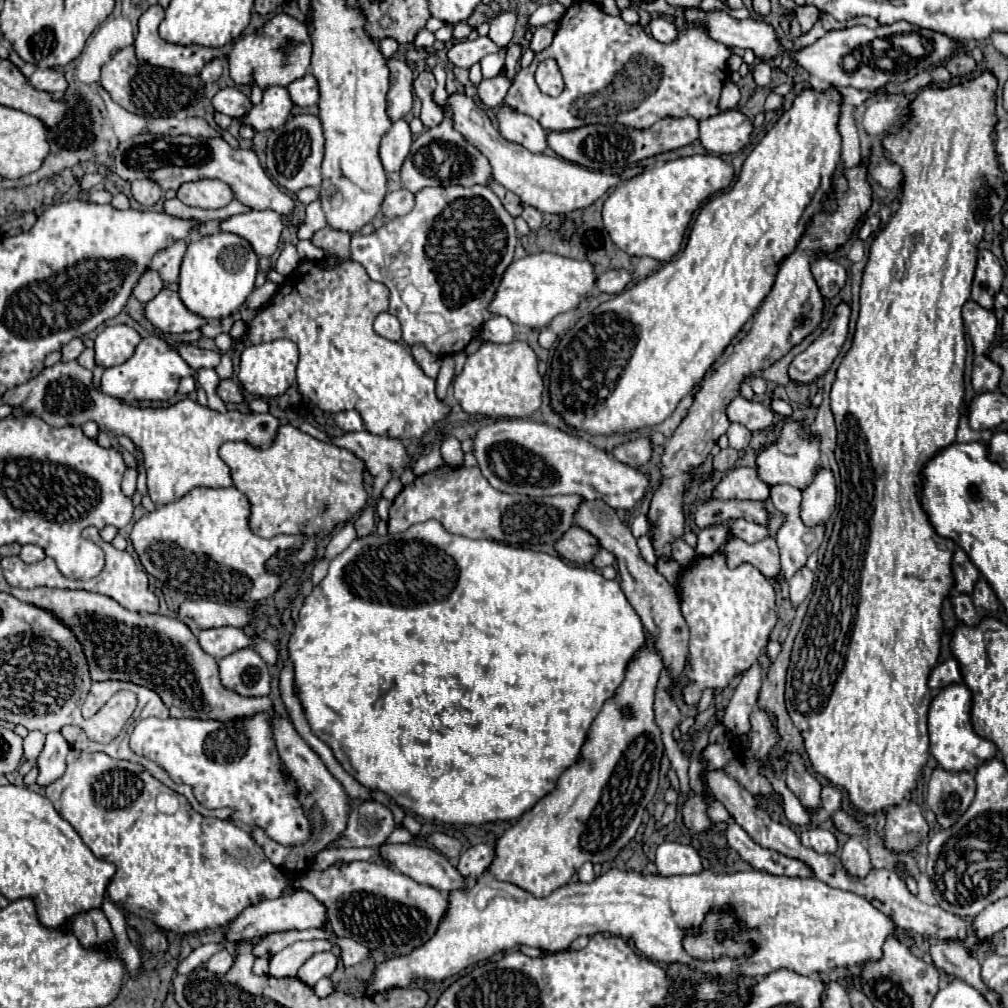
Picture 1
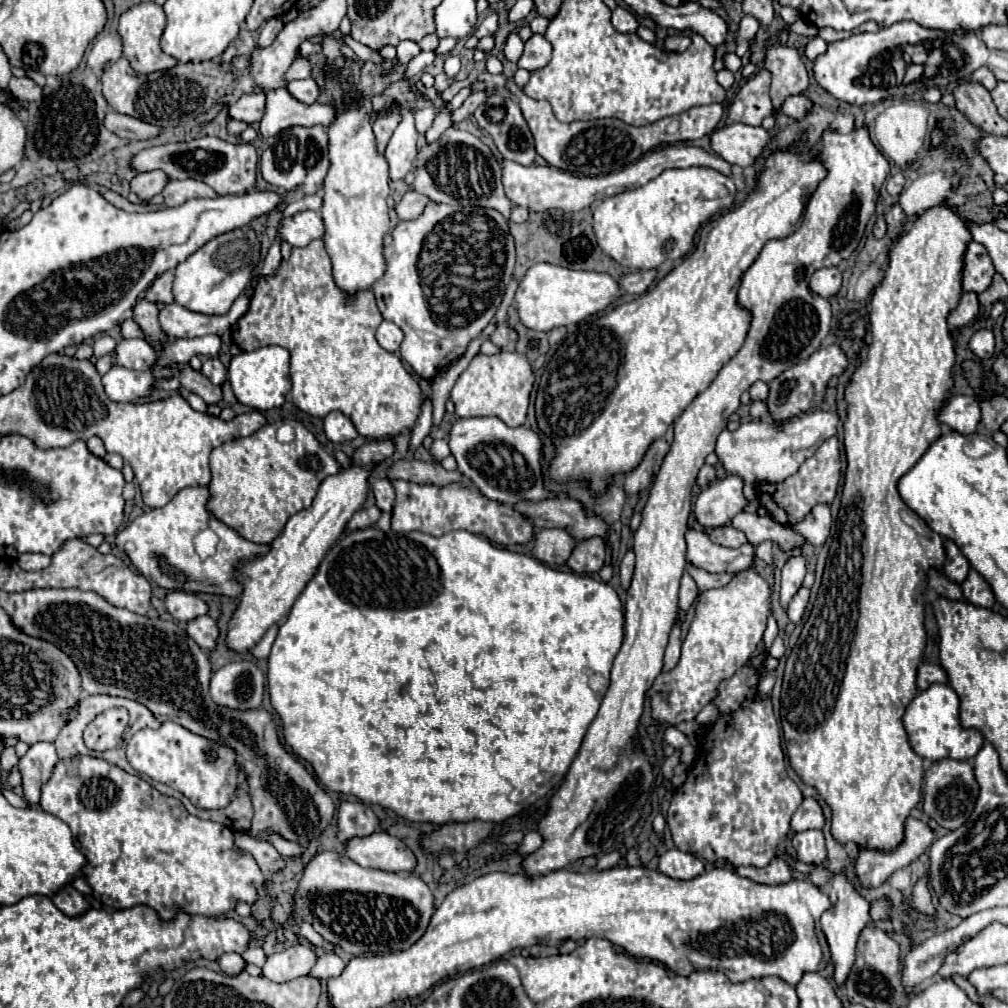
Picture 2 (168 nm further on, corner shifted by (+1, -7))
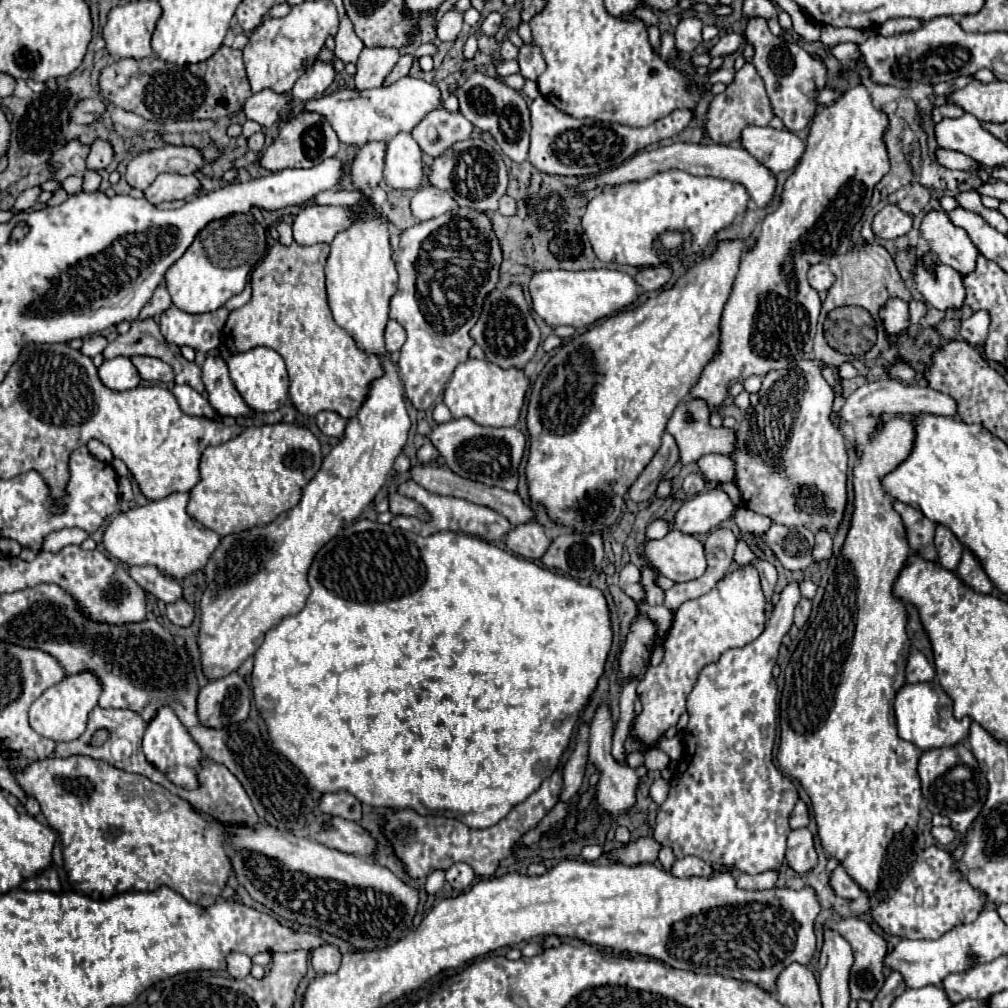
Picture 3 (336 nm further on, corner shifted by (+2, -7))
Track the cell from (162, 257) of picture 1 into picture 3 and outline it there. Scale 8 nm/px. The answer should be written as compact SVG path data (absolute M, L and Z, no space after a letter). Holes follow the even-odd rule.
M162 282L162 284L156 288L154 296L152 296L152 298L144 304L144 308L140 310L140 318L158 316L158 314L162 314L166 308L170 308L170 306L172 306L172 300L170 300L168 288L166 288L166 284Z

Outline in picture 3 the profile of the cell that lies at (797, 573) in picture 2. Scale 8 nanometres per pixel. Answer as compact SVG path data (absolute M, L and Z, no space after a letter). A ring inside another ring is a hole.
M790 582L780 592L780 602L774 606L764 632L748 646L732 648L724 652L718 662L706 666L694 690L688 694L686 706L690 722L684 730L686 752L670 782L670 794L660 806L654 826L656 842L670 846L676 858L698 856L708 864L738 868L746 874L778 870L784 860L786 838L792 830L788 818L798 802L798 790L792 780L782 776L772 760L776 740L776 680L772 678L772 668L778 658L782 636L792 626L794 606L800 598L798 582Z

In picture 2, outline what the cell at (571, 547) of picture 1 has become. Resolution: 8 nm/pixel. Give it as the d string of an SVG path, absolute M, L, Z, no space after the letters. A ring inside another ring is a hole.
M543 528L537 530L533 536L533 558L545 562L547 566L563 566L573 552L573 538L561 528Z

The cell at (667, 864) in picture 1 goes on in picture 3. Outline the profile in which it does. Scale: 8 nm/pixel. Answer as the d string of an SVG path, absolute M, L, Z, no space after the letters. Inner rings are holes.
M684 856L676 860L670 868L670 874L676 878L688 878L688 876L710 876L714 870L708 862L696 858L696 856Z

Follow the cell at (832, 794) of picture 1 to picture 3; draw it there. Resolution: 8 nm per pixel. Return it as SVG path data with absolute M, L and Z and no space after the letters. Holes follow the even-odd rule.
M798 800L798 804L794 806L794 812L790 814L790 826L792 828L804 828L810 824L810 814L808 814L808 808L802 800Z

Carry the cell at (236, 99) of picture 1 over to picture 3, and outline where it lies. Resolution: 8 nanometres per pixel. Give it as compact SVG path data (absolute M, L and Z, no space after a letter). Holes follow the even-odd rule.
M262 90L252 94L242 110L248 120L258 122L260 126L272 126L280 118L280 110L290 110L292 98L288 94L276 94L272 90Z

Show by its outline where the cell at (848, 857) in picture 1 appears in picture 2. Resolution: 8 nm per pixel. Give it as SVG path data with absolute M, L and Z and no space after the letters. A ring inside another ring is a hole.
M843 874L833 878L833 888L831 888L829 898L831 898L831 908L827 912L823 912L823 916L821 916L821 930L827 938L831 960L833 960L833 966L835 966L833 980L835 980L837 986L843 986L845 980L847 980L847 974L849 974L853 962L855 962L857 938L859 938L861 930L867 926L867 922L871 920L869 918L869 902L855 892L855 888L849 884L849 880Z

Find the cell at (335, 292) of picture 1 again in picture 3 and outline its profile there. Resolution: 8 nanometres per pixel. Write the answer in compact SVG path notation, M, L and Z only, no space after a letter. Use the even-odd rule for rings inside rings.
M296 242L290 246L274 244L268 256L256 270L252 272L252 298L242 308L230 312L230 334L236 352L246 352L258 346L274 348L286 362L288 376L290 376L290 400L298 412L306 416L316 416L322 410L338 412L342 418L352 418L366 402L370 386L374 380L384 376L382 360L376 354L366 354L358 348L356 340L340 328L326 300L326 286L324 286L324 264L328 258L328 244L316 246L298 246Z

